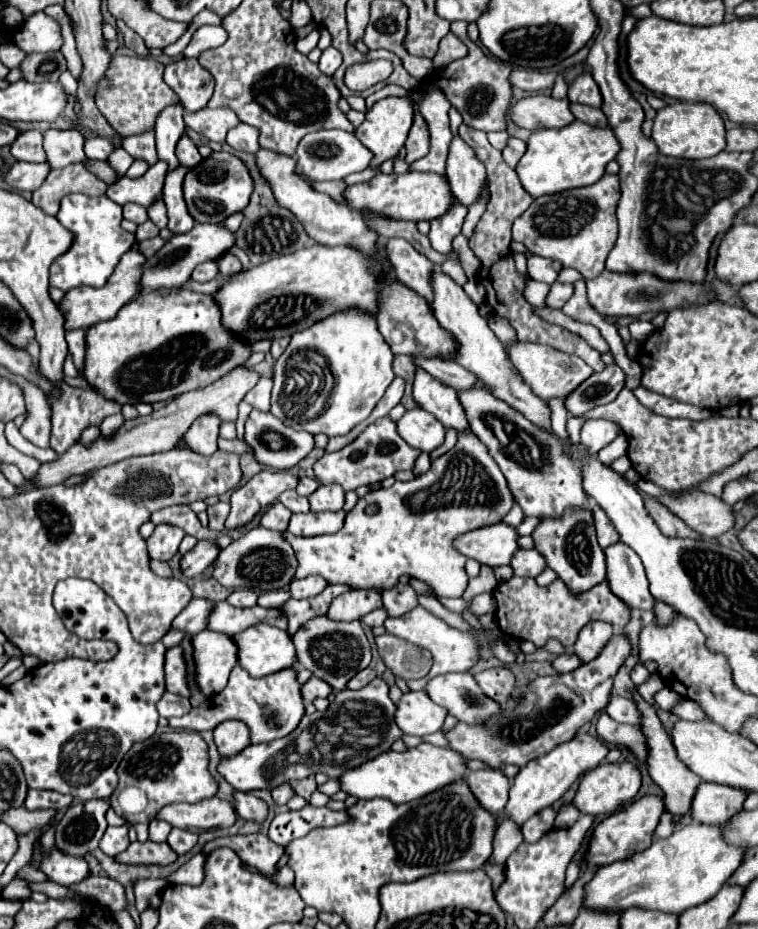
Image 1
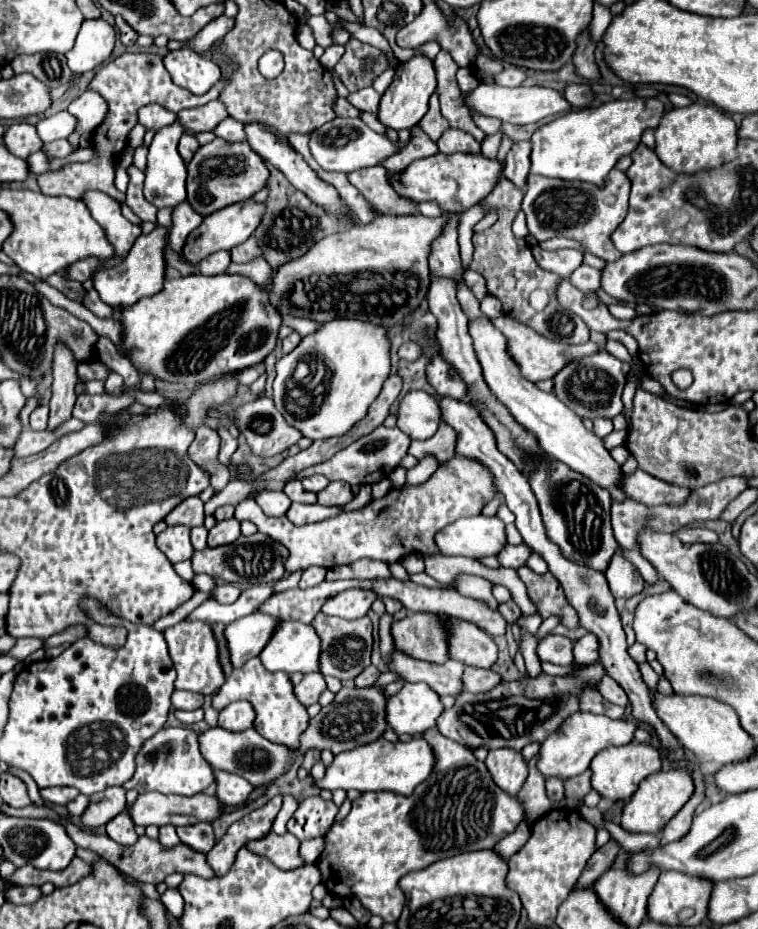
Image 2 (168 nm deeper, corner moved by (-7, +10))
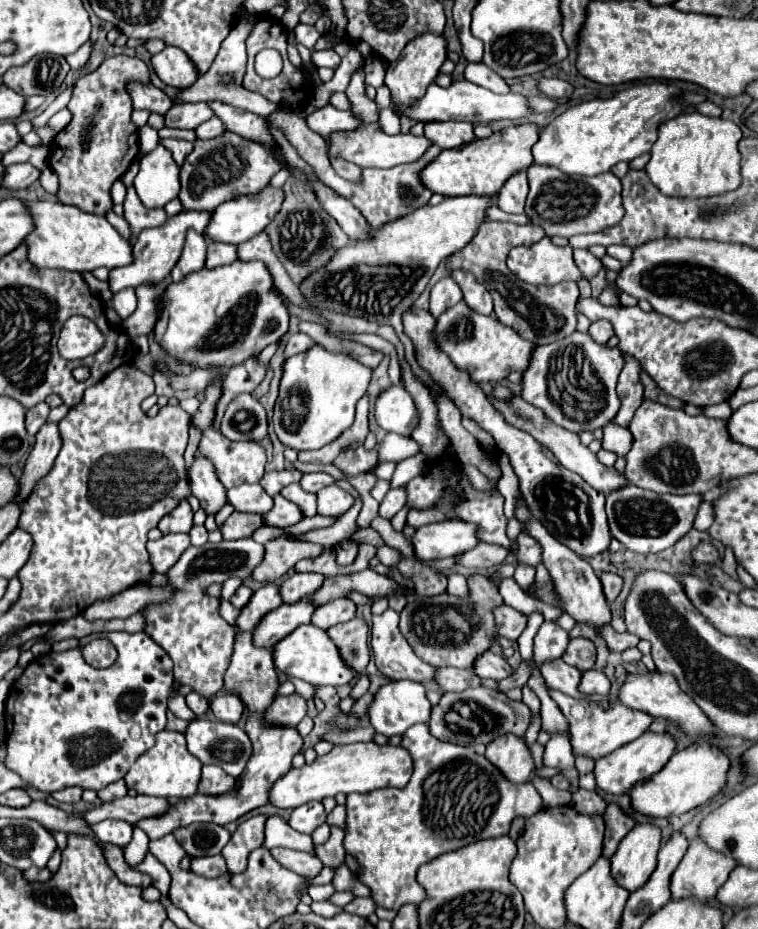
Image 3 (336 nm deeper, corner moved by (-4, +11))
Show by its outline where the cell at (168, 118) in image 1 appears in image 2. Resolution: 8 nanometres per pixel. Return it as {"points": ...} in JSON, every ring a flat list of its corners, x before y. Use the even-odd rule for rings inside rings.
{"points":[[174,121,166,127,162,127,150,145,148,153,148,169,146,169,146,181,144,181,144,197,158,209,172,207,186,199,186,163,178,153,178,141,184,133,184,127,180,121]]}

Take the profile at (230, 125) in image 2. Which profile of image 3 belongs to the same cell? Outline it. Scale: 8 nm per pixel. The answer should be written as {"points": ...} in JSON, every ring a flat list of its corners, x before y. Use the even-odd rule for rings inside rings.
{"points":[[217,116,209,118,207,122,203,122,203,124,199,124,199,126,195,128,197,140,209,140,209,138,213,138,213,136,219,136,219,132,223,132,223,130,225,130,225,128,223,128,223,124,221,124,221,120,219,120]]}

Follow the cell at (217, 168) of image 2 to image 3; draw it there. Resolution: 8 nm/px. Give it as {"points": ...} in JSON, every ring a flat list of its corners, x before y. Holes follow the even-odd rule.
{"points":[[223,132,211,140,197,140,193,152,185,158,181,166,181,192,179,200,187,210,207,210,213,212,219,204,243,196,261,192,269,180,281,170,277,152,259,142,247,140,233,132]]}

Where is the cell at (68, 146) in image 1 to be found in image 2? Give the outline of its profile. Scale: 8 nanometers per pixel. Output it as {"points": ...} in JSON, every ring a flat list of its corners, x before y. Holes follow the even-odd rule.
{"points":[[40,151,40,153,34,153,30,159,28,159,28,163,32,165,32,173,44,173,44,171,48,171,48,167,50,167,50,163,52,163,52,159,48,157,48,153,46,151]]}

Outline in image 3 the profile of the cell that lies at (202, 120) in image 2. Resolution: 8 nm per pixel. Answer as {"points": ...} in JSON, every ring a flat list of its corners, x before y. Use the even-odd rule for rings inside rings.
{"points":[[197,102,197,104,173,104,169,108,169,112,165,114,165,126,169,128,197,128,197,124,209,120,213,116,213,110,209,110,209,106,205,102]]}

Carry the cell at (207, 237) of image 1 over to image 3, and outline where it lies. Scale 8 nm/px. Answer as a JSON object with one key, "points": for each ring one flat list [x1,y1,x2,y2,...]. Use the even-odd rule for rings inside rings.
{"points":[[267,186,265,190,261,190,259,194,247,194,247,196,237,196,225,204,221,204,215,212,213,212,213,220,209,222,209,228,205,230,207,236,211,236,215,242,229,242,229,244,241,244,253,236,257,236,259,232,265,230,265,226,269,222,273,222,273,218,277,216,277,212,281,210,281,204,285,200,285,194,281,188,273,188]]}

